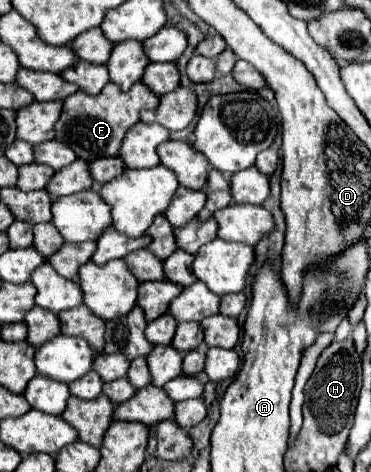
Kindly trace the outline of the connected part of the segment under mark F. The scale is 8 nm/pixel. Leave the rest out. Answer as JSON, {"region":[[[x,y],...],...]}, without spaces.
{"region":[[[110,82],[98,96],[88,96],[86,92],[78,90],[76,94],[68,96],[64,100],[62,116],[56,122],[56,138],[60,142],[68,144],[78,158],[84,158],[88,162],[108,156],[118,156],[118,150],[122,146],[124,134],[128,128],[140,122],[140,110],[144,108],[156,108],[160,104],[160,98],[144,84],[134,84],[128,92],[120,92],[120,88]]]}

